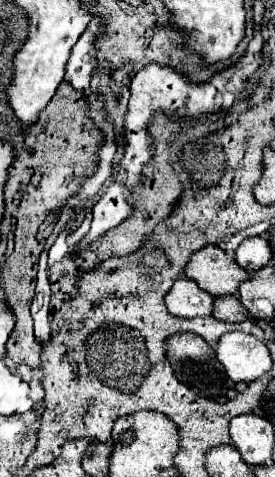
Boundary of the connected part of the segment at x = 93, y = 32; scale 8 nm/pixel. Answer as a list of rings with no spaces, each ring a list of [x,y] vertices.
[[[94,18],[94,22],[86,28],[82,38],[74,44],[74,50],[70,52],[68,64],[66,64],[66,76],[64,80],[70,82],[82,96],[90,96],[90,74],[96,68],[94,62],[94,42],[100,38],[100,28],[102,20]]]

